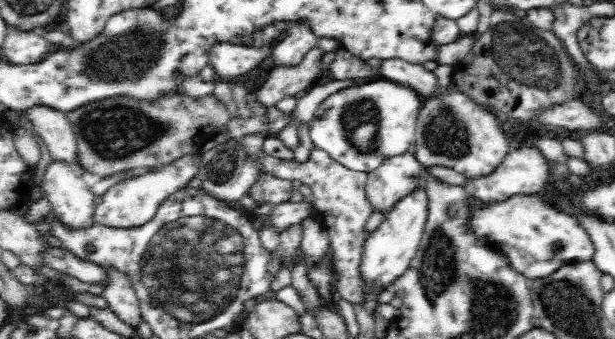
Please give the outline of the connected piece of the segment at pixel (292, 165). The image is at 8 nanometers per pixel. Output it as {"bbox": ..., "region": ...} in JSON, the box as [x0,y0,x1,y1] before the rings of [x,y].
{"bbox":[229,134,380,304],"region":[[[248,134],[242,138],[229,139],[238,147],[246,151],[246,155],[262,165],[268,174],[281,179],[300,180],[310,187],[313,194],[314,212],[317,218],[326,225],[330,248],[328,252],[331,270],[331,288],[338,299],[344,299],[352,304],[365,304],[369,298],[380,294],[380,286],[369,282],[361,274],[362,257],[365,252],[365,242],[369,238],[366,232],[366,222],[375,212],[374,204],[370,203],[369,193],[366,190],[367,173],[350,170],[341,162],[334,160],[325,150],[314,147],[307,161],[297,163],[295,160],[281,161],[266,154],[263,149],[265,137],[260,134]]]}

